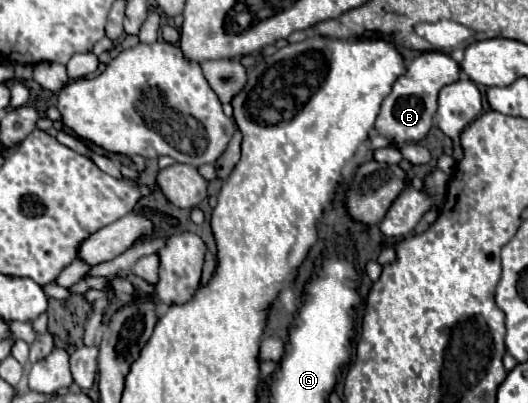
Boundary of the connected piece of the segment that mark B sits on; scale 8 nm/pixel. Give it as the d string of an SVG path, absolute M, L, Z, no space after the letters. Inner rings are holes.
M423 52L417 56L405 70L401 78L393 84L391 94L383 100L381 112L377 116L375 128L381 136L387 136L393 140L395 148L401 148L405 142L421 140L429 128L431 118L437 110L437 94L445 84L457 82L461 78L461 66L457 60L453 60L449 54L443 52Z

